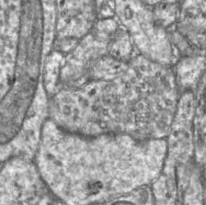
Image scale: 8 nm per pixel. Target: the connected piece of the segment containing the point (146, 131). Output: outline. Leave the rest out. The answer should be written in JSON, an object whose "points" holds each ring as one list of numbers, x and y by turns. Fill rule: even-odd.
{"points":[[135,53,127,70,112,80,90,79,80,88,61,87,57,90,49,97,49,118,63,130,88,138,105,133,126,133,136,140,166,139,180,92,173,67,161,65,140,53]]}

